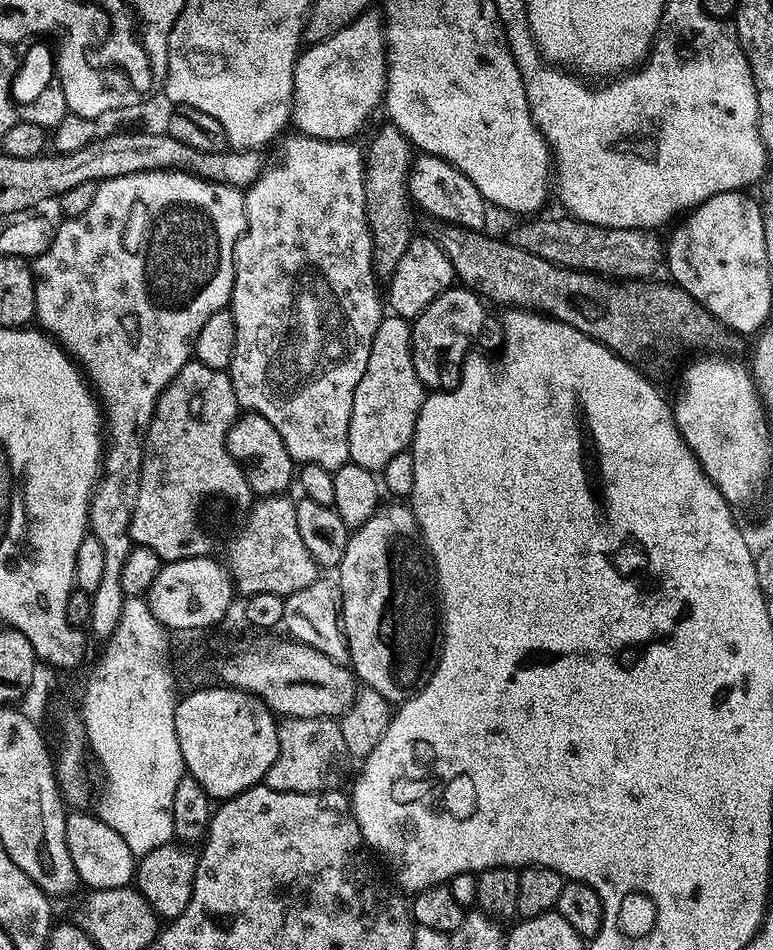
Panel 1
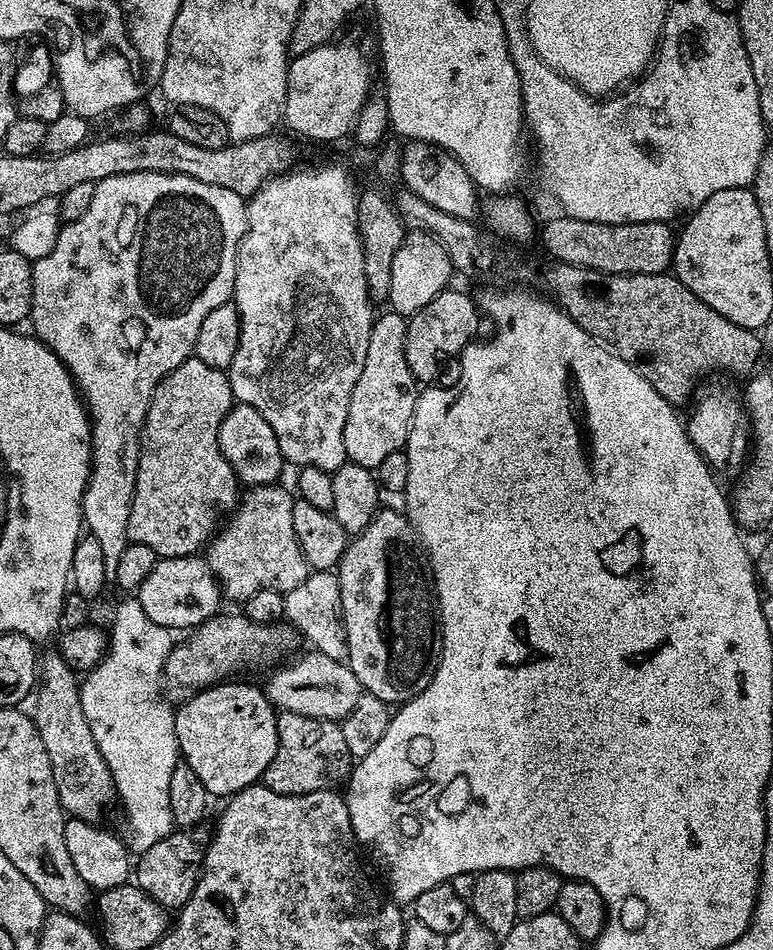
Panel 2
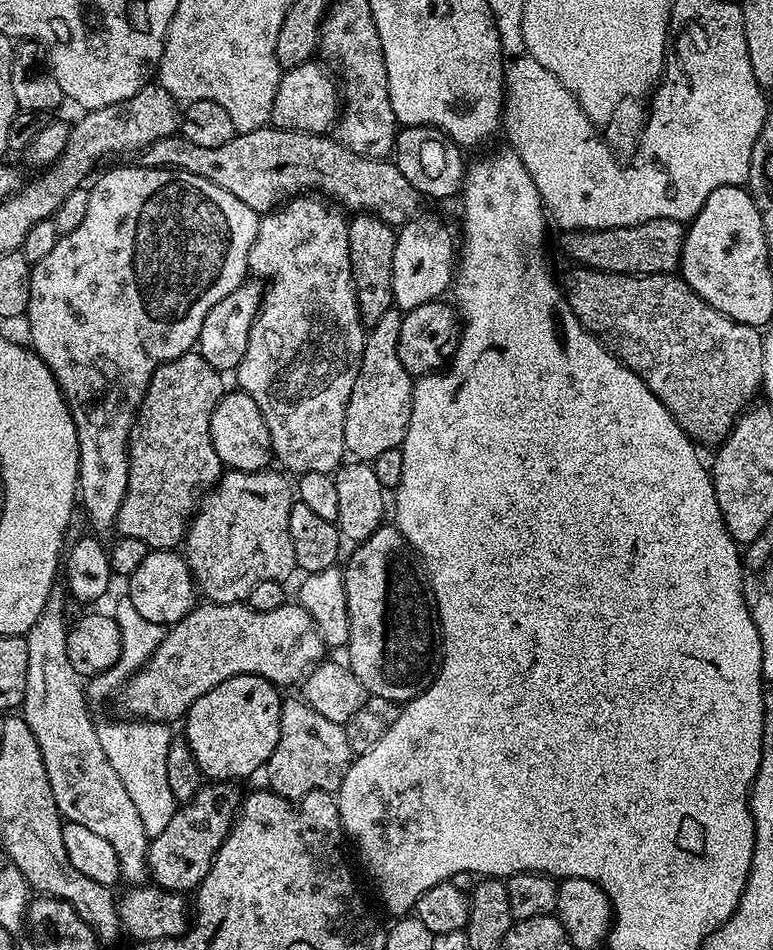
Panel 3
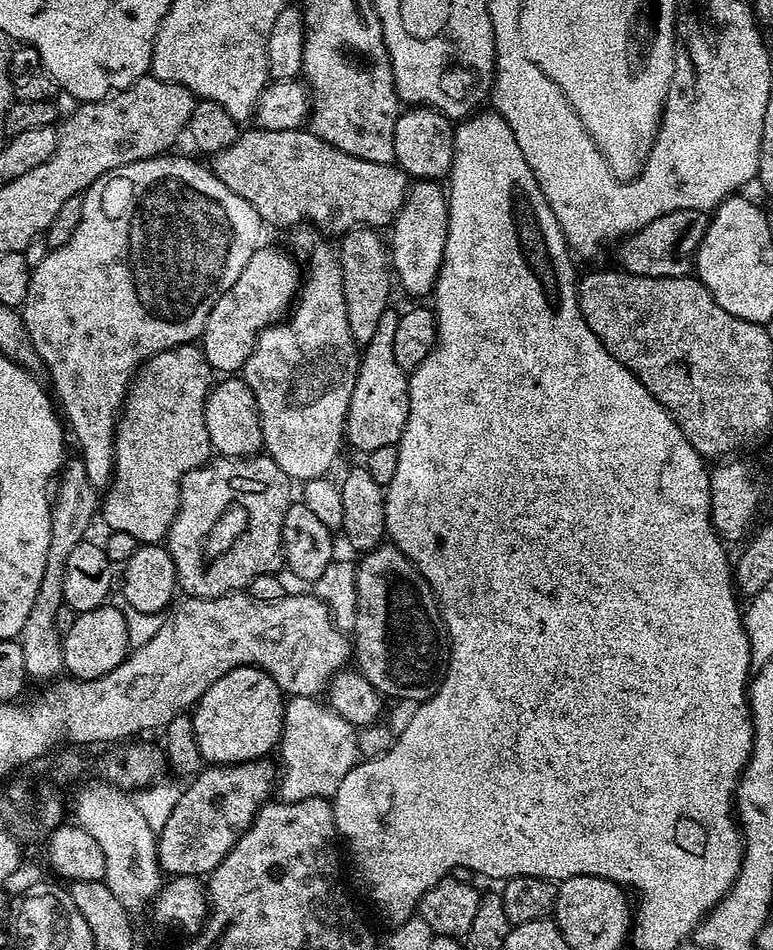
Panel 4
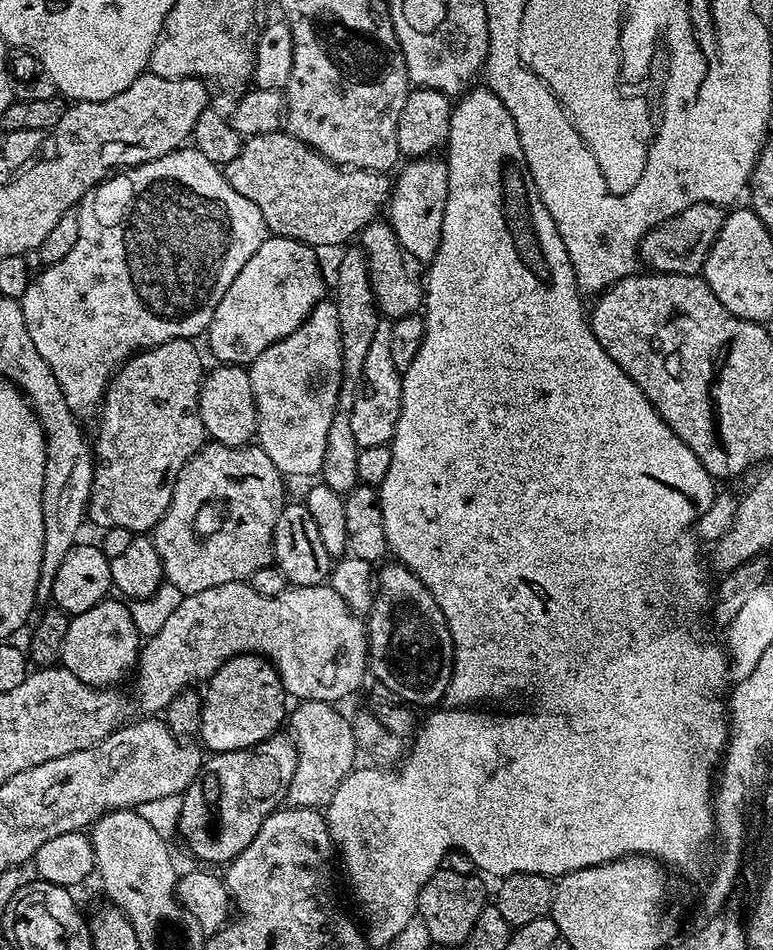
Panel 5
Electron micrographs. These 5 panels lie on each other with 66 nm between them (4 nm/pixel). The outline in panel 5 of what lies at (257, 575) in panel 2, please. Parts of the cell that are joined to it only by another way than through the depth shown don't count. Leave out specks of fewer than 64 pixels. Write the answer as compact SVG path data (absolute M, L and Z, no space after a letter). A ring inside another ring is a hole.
M215 442L205 443L203 449L195 452L182 466L182 470L176 476L176 481L172 484L172 501L170 506L166 510L166 514L162 514L162 518L150 533L152 544L157 548L158 558L161 559L161 568L164 571L163 579L167 583L178 586L180 592L187 594L210 590L214 586L222 586L226 582L234 582L235 580L247 581L254 574L254 570L262 570L269 567L273 563L272 535L274 534L274 526L281 508L286 503L282 482L284 480L281 472L274 466L274 462L270 462L270 458L258 446L235 448L234 446L226 446L225 444Z

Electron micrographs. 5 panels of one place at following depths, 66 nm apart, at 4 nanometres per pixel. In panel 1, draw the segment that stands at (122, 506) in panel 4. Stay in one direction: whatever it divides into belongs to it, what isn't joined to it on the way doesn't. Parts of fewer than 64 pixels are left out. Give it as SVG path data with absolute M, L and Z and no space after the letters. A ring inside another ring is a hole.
M192 358L186 366L182 366L182 370L178 370L170 386L166 386L158 398L148 436L144 440L138 502L130 522L133 545L149 547L162 562L199 556L215 557L216 544L224 539L227 541L245 523L252 510L254 493L240 463L228 453L228 432L237 415L234 386L225 369L211 368Z

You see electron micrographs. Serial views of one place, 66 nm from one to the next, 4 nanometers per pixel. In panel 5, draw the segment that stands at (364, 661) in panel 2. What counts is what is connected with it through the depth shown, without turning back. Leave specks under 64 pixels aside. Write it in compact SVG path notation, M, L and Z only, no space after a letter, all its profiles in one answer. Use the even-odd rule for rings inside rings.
M385 563L379 569L381 572L378 572L378 591L366 620L370 672L373 677L376 675L377 682L386 691L397 696L397 701L408 706L421 704L424 710L428 710L443 701L448 692L448 683L452 681L452 635L438 602L434 602L427 586L405 564L391 563Z

